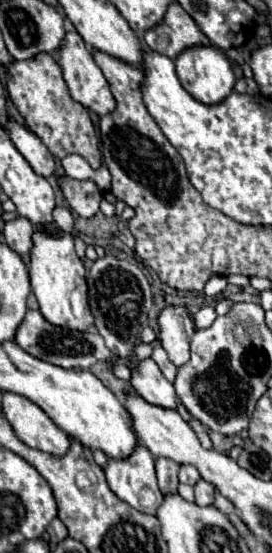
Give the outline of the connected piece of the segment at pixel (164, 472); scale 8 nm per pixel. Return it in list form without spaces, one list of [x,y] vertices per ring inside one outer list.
[[[157,457],[155,461],[155,469],[157,469],[157,479],[159,479],[159,489],[161,493],[177,493],[177,471],[179,465],[171,459],[165,457]]]

